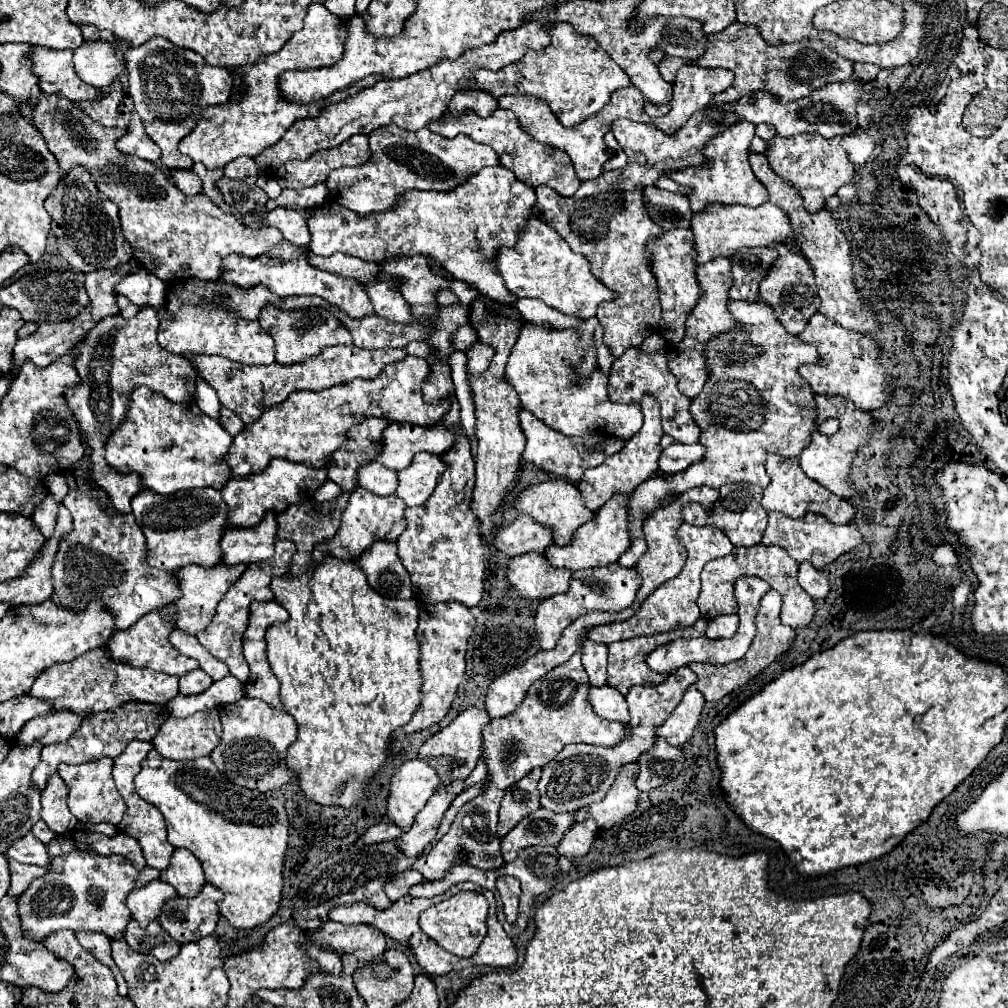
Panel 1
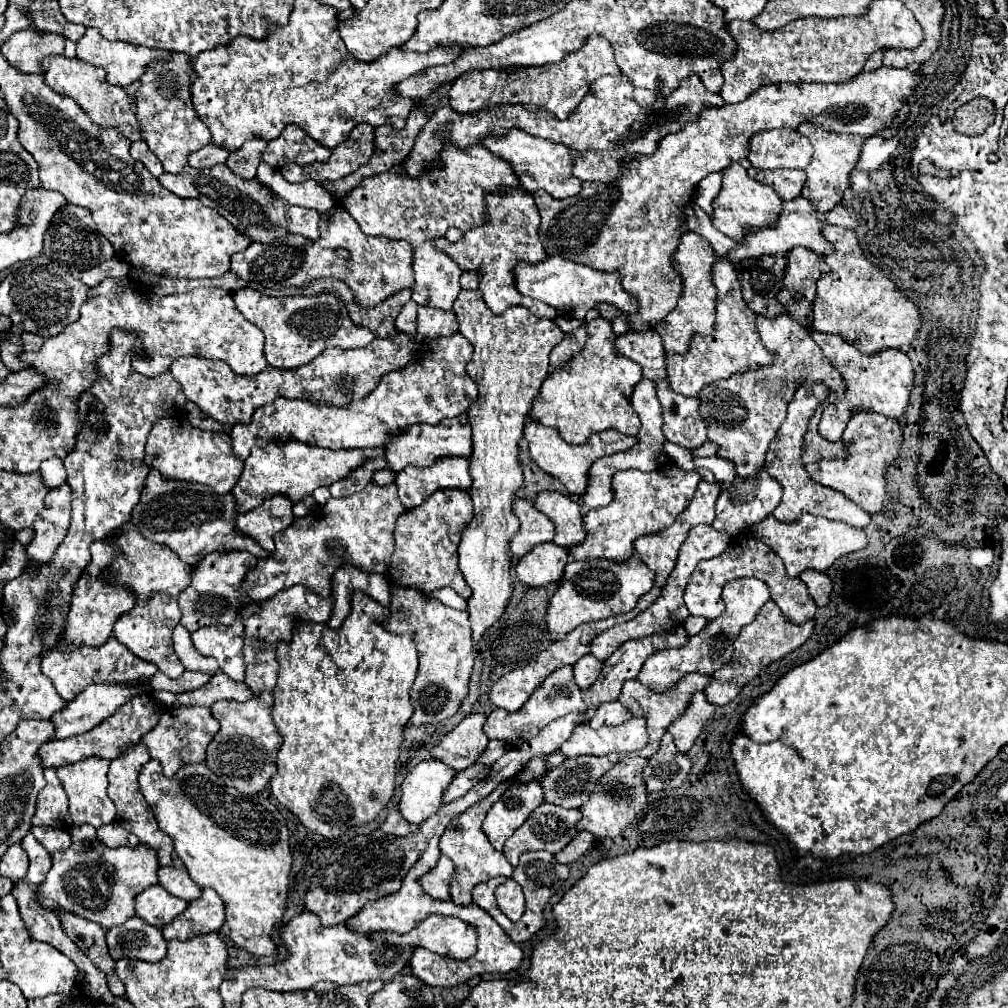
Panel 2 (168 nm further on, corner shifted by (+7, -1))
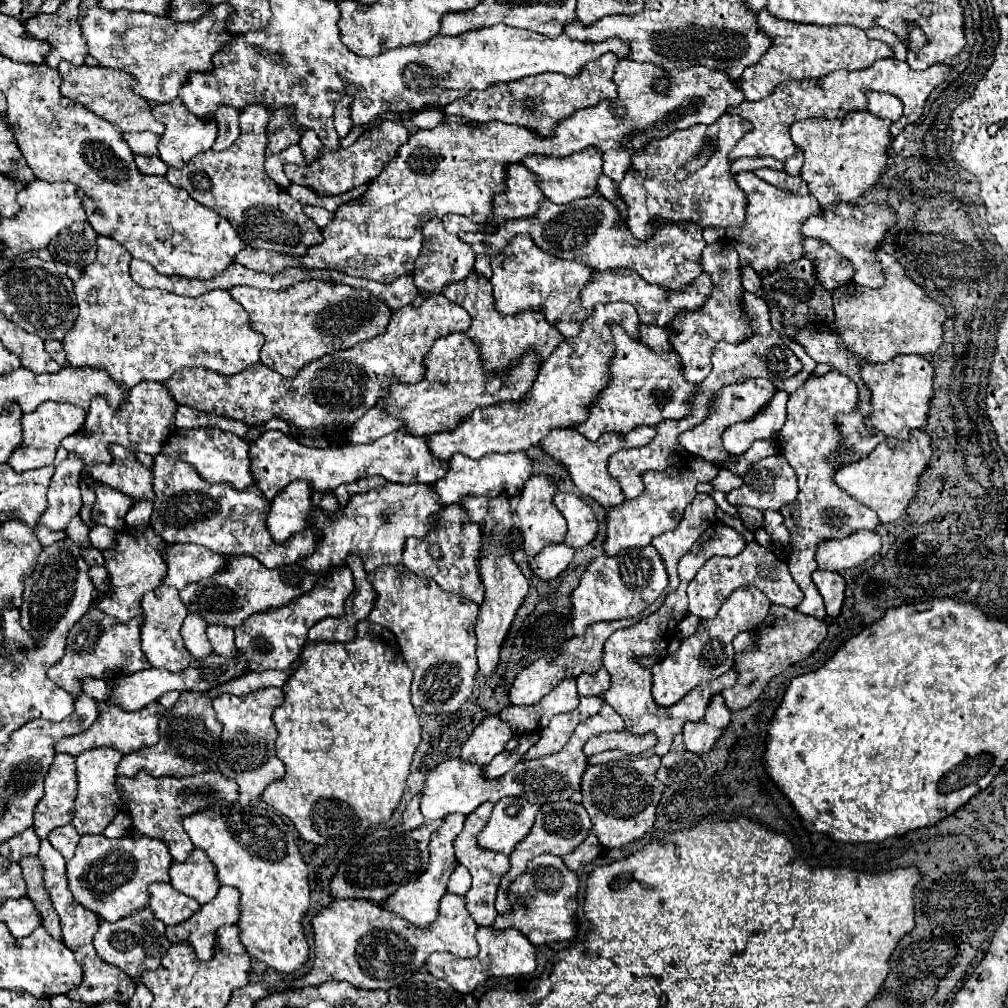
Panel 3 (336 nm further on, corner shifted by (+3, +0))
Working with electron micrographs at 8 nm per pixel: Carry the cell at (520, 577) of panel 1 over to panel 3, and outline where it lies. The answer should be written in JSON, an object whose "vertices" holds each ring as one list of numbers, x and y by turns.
{"vertices":[[551,544,545,546,537,556,533,556,529,568,533,574,541,580,553,580,557,578,571,562,573,558,573,548,567,544]]}

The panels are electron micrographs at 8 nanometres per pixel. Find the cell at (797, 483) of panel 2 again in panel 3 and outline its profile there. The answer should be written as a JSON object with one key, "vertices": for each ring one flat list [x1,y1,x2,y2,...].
{"vertices":[[831,370,825,376,809,378,797,392,789,396,787,422,777,436,779,454,787,458,799,480,797,500,781,508,793,544,793,552,789,554,787,564,793,574,793,580,799,584,799,588,805,594,805,600,797,606,797,610,803,614,811,614,815,618,827,616,823,598,815,588,815,584,811,582,811,574,817,570,817,562,815,562,817,544,823,542,825,538,845,538,855,530,875,530,875,526,879,524,879,518,871,508,857,504,847,492,843,492,833,484,833,472,837,470,837,466,825,462,829,456,835,454,839,444,839,434,833,428,835,414,851,412,855,404,857,404,857,386,845,374]]}

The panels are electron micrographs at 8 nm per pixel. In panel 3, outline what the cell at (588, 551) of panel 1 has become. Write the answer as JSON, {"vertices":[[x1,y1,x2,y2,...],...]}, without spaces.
{"vertices":[[689,458,687,464,683,464,681,468,667,468,665,472,645,472,645,476,641,476,645,486,643,494,609,508,609,512,605,514,607,520,607,538,603,542,605,554,615,556,619,550,625,548,647,546,653,536,673,530,683,518,685,506,695,498,697,484,711,482,717,476,717,472,719,470,715,464,709,464,707,460,701,458]]}

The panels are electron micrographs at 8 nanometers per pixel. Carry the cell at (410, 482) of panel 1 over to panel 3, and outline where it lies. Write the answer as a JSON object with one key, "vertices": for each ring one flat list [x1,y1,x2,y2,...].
{"vertices":[[523,452,489,454,489,456,483,456,481,460,471,460,461,454,453,454,449,460,449,466,451,468,447,470,447,474,441,480,437,480,437,484,431,484,433,492,437,492,443,504,455,504,469,496,495,498,501,490,507,490,509,496,517,496,523,490,523,484,527,482,527,478,531,476,531,460]]}

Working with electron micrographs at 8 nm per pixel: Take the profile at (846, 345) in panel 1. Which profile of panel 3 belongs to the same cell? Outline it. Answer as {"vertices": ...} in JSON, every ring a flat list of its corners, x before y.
{"vertices":[[901,354,883,364,865,364,861,378,871,390,871,414,867,418,871,428,879,428,885,436,903,440,911,430,925,426,929,400,933,398,933,368,925,356]]}

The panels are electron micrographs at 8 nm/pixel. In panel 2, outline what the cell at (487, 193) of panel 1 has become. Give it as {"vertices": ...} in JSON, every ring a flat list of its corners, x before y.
{"vertices":[[505,193,501,197,485,197,485,205,489,205,489,217,481,229,473,229,471,233,465,233,461,241,449,243,447,239,437,241,437,249,453,257,461,265,461,269,471,271,477,269,483,273,479,289,483,293,483,299,487,307,493,311,493,315,503,315,505,309,513,305,521,305,529,309,537,317,557,319,559,311,551,305,545,305,535,299,523,297,515,287,515,267,517,263,525,261,529,265,545,261,547,253,539,241,537,229,539,229,539,213,535,207,535,201,529,193]]}

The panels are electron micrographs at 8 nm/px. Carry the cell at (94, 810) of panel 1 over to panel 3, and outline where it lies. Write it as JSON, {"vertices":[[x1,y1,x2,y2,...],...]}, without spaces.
{"vertices":[[93,748,85,750,75,758,77,766,77,798,75,798,75,818,73,826,79,834,103,834,107,824,123,812,123,804,115,790,115,772,123,754,113,748]]}

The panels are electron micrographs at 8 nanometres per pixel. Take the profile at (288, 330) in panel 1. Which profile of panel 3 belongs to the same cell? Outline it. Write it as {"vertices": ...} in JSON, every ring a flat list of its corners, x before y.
{"vertices":[[331,280,297,282,291,288,287,288,285,292,257,290,251,286,233,286,233,288,229,288,229,292,249,312,251,326,265,336,265,344,261,348,261,362,285,378,293,378,311,360,317,360,335,350,353,348,355,344,359,344,363,340,371,340,371,338,383,334,391,320,391,310,379,298,371,296,367,290,337,284]]}

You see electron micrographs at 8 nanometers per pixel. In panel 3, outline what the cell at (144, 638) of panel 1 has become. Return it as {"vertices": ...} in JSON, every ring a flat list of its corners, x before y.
{"vertices":[[161,584,153,592,147,592,141,600,143,606,143,624,141,624,141,648,155,668,165,668,169,672,181,672,189,666,191,654,185,650,183,640,181,640,181,624,183,618,189,614,185,604,179,598,179,592,171,586]]}

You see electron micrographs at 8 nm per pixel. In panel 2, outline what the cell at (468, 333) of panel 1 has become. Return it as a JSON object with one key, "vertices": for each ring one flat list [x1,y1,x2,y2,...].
{"vertices":[[455,333,453,337,437,337,433,339,435,345,429,347,429,353,423,353,409,369,401,369,397,373,389,373,387,377,381,377,377,389,369,393,369,397,357,401,357,405,349,405,345,409,333,409,333,407,319,407,319,405,309,405,309,401,289,401,279,397,277,401,257,409,253,413,251,423,247,425,235,425,235,449,239,449,239,459,247,459,251,453,251,447,265,447,271,439,279,437,283,443,285,441,301,441,307,445,315,447,327,447,327,449,355,449,355,447,369,447,369,445,385,445,389,435,397,435,405,431,411,425,417,423,429,423,437,425,445,417,457,417,469,411,473,401,477,401,477,385,471,381,471,377,465,371,465,365,471,361,473,347,461,333]]}

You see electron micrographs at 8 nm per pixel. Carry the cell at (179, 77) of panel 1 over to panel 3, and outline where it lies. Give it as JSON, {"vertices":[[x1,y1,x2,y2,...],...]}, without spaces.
{"vertices":[[179,98,173,102,167,102,167,104,155,104,151,108,151,112,153,112,153,118,165,126,165,132,163,132,157,148,159,148,159,158,167,166,183,168,195,154,207,152,217,138,217,124,215,122,203,122,201,118,191,114]]}

